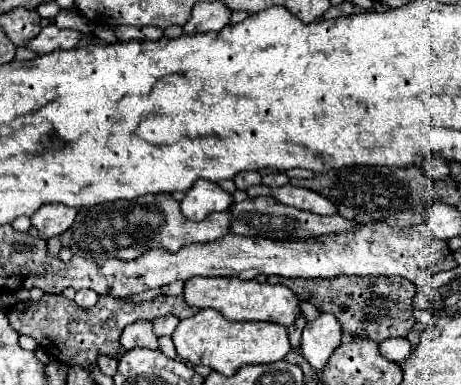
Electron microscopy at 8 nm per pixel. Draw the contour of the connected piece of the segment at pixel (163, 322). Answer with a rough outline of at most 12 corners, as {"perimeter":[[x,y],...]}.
{"perimeter":[[163,315],[153,321],[157,337],[171,335],[179,323],[173,315]]}

